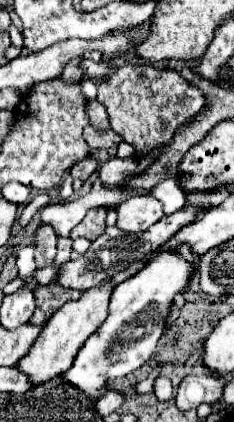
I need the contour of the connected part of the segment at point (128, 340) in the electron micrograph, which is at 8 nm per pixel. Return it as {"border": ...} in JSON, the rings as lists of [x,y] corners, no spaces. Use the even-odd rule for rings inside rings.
{"border":[[[153,252],[145,266],[129,280],[115,286],[109,302],[109,316],[97,332],[79,350],[73,366],[63,374],[63,380],[81,388],[89,398],[97,400],[97,390],[111,378],[123,378],[141,368],[153,354],[159,338],[165,332],[169,308],[177,294],[183,294],[197,268],[179,252]]]}

